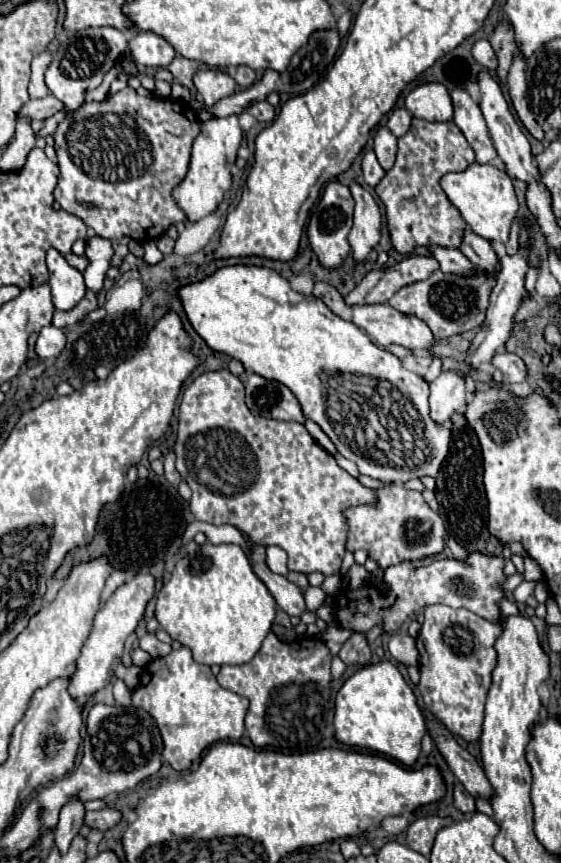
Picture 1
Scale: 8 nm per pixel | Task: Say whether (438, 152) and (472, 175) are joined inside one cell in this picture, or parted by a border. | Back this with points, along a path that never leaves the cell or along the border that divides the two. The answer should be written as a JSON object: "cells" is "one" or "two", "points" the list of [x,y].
{"cells":"two","points":[[467,228],[460,212],[448,201],[448,196],[442,191],[439,182],[445,174],[452,171],[463,171],[468,165],[475,162]]}

